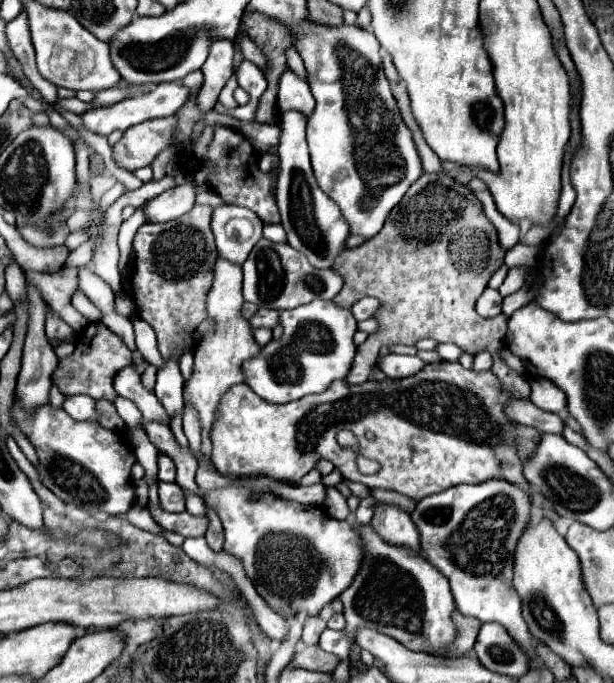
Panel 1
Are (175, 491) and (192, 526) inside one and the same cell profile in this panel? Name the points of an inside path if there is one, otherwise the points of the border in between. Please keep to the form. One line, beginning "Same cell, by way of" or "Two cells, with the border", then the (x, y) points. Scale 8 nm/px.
Two cells, with the border (156, 483), (158, 485), (158, 497), (161, 503), (161, 508), (164, 508), (169, 512), (176, 513), (186, 511)

